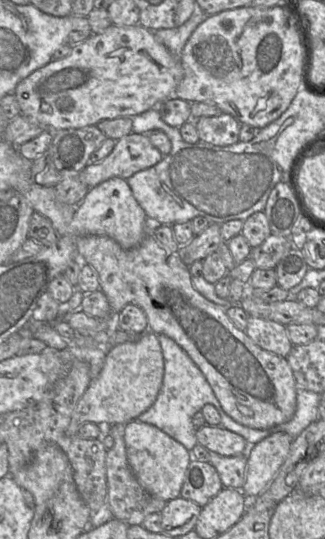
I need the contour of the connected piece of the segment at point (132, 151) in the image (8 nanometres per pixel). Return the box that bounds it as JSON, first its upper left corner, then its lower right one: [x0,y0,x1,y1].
[80,133,162,187]

